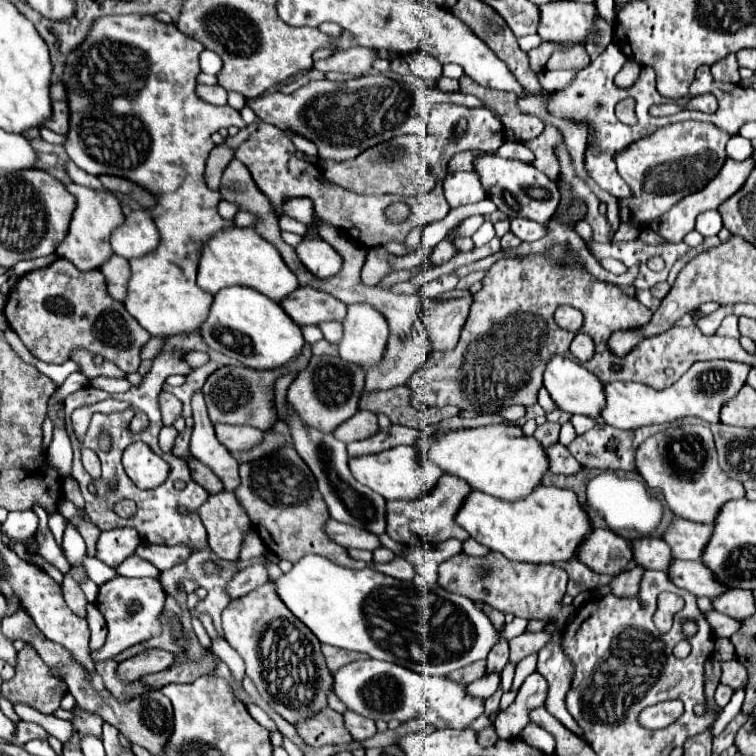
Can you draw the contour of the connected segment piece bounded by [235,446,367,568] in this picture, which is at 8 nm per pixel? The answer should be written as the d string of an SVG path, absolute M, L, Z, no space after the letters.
M281 448L261 460L241 464L241 486L237 488L237 500L247 512L253 528L259 532L265 546L279 556L279 560L299 562L305 554L319 554L329 558L331 562L345 568L365 568L367 564L361 560L353 560L343 546L337 546L325 534L325 522L329 522L329 510L321 492L317 490L315 476L309 466L301 460L295 448Z

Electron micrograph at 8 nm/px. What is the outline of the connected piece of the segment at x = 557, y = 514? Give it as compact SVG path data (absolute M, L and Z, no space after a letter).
M537 486L533 494L517 502L505 502L483 492L471 492L457 514L457 524L489 550L501 552L509 560L529 564L553 564L577 558L575 554L581 542L593 530L591 518L579 504L577 494L557 486Z

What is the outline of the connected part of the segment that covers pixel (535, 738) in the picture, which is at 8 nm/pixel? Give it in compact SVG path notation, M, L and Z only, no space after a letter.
M533 722L529 726L525 726L525 730L519 734L519 738L525 738L527 744L537 746L537 750L553 750L555 748L555 738L549 732L537 728L537 724L533 724Z

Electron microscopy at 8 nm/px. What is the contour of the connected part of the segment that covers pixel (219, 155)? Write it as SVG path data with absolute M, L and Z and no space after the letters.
M217 146L213 148L213 152L207 158L207 166L205 166L205 184L211 190L219 190L219 180L221 174L225 170L225 166L229 164L229 160L233 158L233 150L229 150L227 146Z

